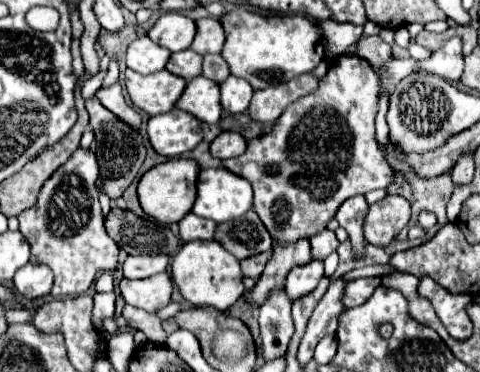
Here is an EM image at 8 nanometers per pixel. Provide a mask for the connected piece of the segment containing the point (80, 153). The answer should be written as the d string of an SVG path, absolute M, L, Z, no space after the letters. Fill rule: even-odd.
M78 149L74 155L62 165L42 187L38 195L38 203L22 215L18 215L20 221L20 233L26 237L26 241L32 247L30 263L44 263L54 273L54 287L50 291L53 297L76 297L86 293L90 285L94 283L96 275L102 271L116 271L118 269L118 245L106 235L104 231L104 215L100 209L98 193L96 193L96 177L98 177L98 163L92 151Z

